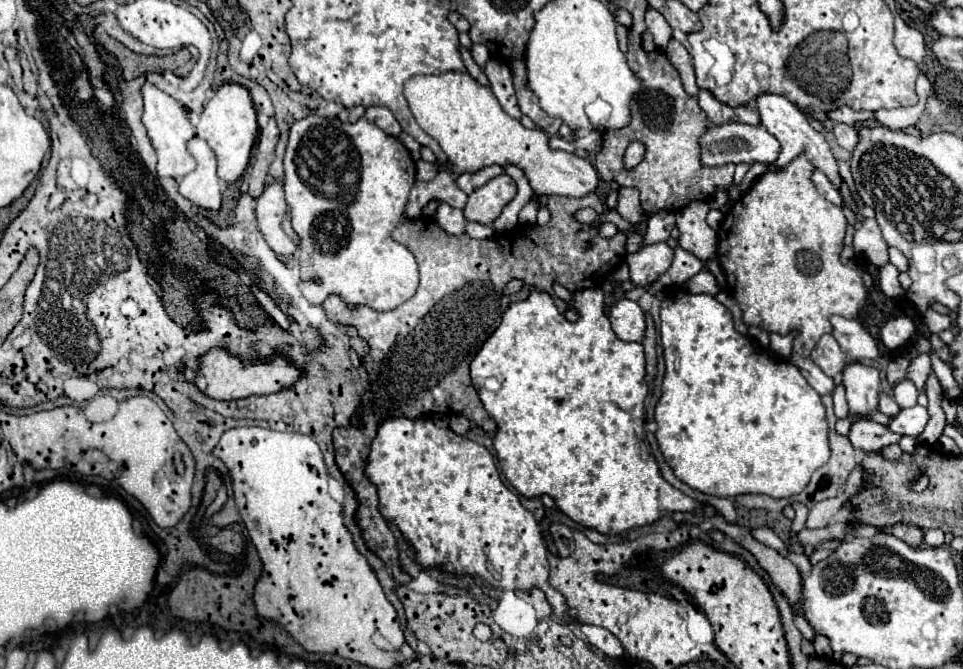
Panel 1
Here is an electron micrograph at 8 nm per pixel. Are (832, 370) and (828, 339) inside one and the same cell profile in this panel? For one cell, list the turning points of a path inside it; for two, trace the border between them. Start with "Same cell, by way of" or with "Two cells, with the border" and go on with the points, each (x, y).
Same cell, by way of (836, 352)

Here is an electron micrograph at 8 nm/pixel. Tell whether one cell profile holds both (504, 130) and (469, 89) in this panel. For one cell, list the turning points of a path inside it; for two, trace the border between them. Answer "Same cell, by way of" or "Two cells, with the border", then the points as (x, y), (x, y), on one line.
Same cell, by way of (481, 122)

